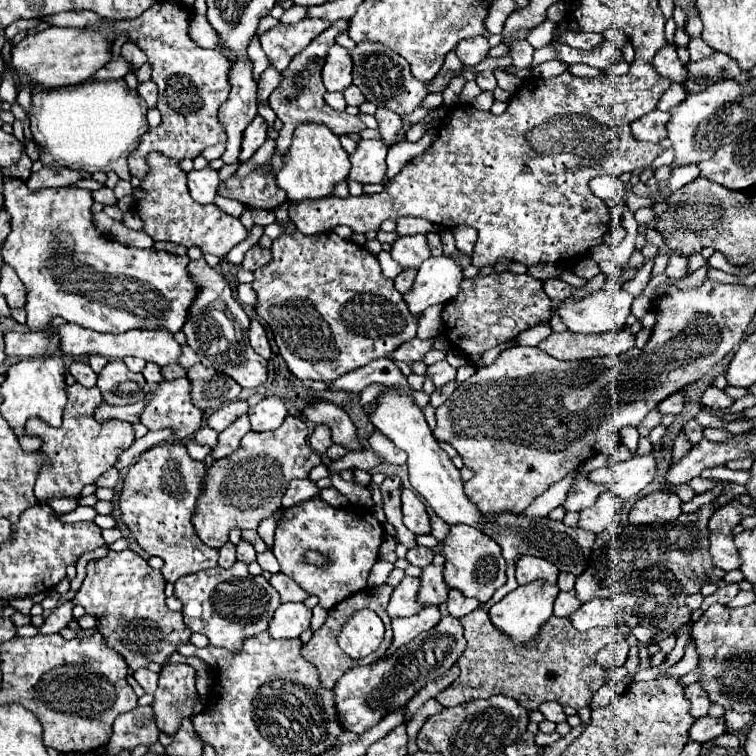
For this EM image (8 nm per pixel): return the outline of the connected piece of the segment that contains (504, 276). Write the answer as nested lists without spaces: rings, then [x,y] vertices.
[[[510,271],[464,279],[462,291],[450,303],[446,303],[442,311],[444,333],[450,345],[472,359],[478,359],[480,353],[516,337],[530,327],[546,323],[550,317],[552,299],[542,291],[542,281],[530,275],[514,275]]]

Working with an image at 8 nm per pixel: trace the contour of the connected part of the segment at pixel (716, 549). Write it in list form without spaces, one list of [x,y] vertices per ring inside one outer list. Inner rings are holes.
[[[736,497],[724,505],[720,511],[716,511],[708,523],[710,529],[710,555],[716,567],[724,571],[732,571],[740,567],[740,557],[736,553],[732,529],[746,517],[752,515],[754,509],[748,505],[742,505]]]

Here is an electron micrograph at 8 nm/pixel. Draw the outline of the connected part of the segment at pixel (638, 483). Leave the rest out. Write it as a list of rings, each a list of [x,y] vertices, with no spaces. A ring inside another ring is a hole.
[[[636,455],[624,463],[608,463],[604,469],[592,471],[588,479],[596,485],[606,485],[608,491],[622,499],[636,497],[652,479],[656,463],[652,455]]]

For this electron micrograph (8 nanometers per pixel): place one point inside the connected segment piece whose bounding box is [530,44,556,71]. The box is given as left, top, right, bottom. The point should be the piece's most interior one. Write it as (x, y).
(541, 55)

